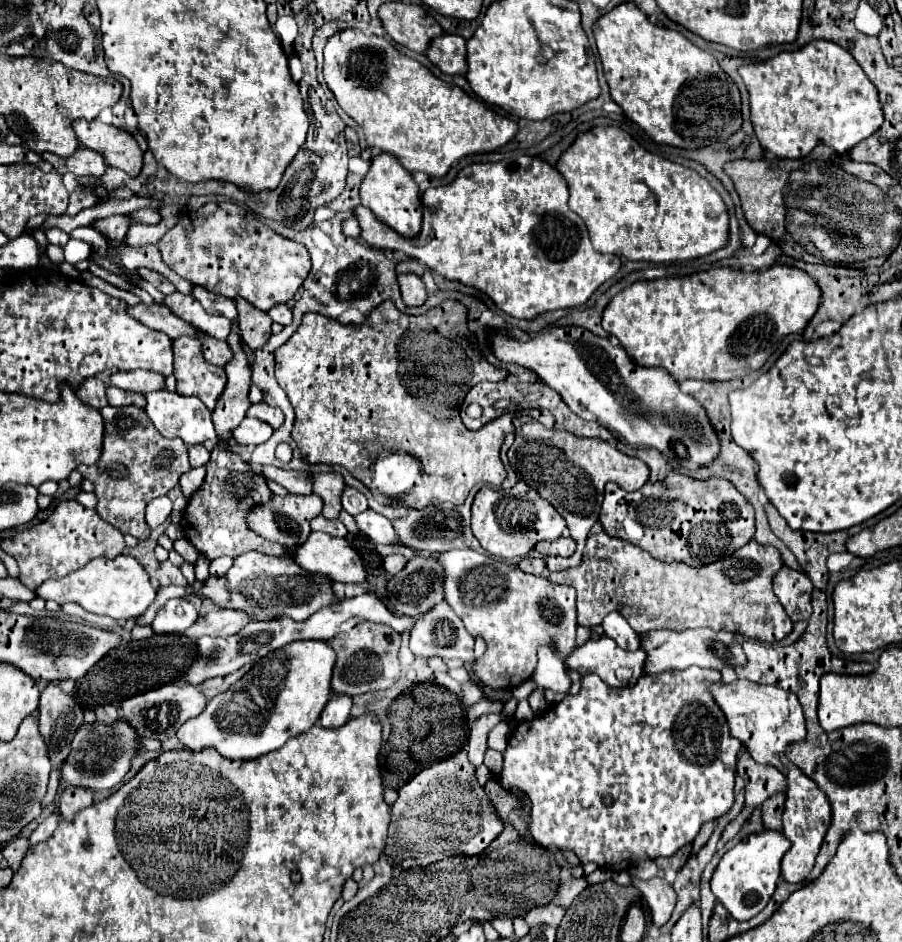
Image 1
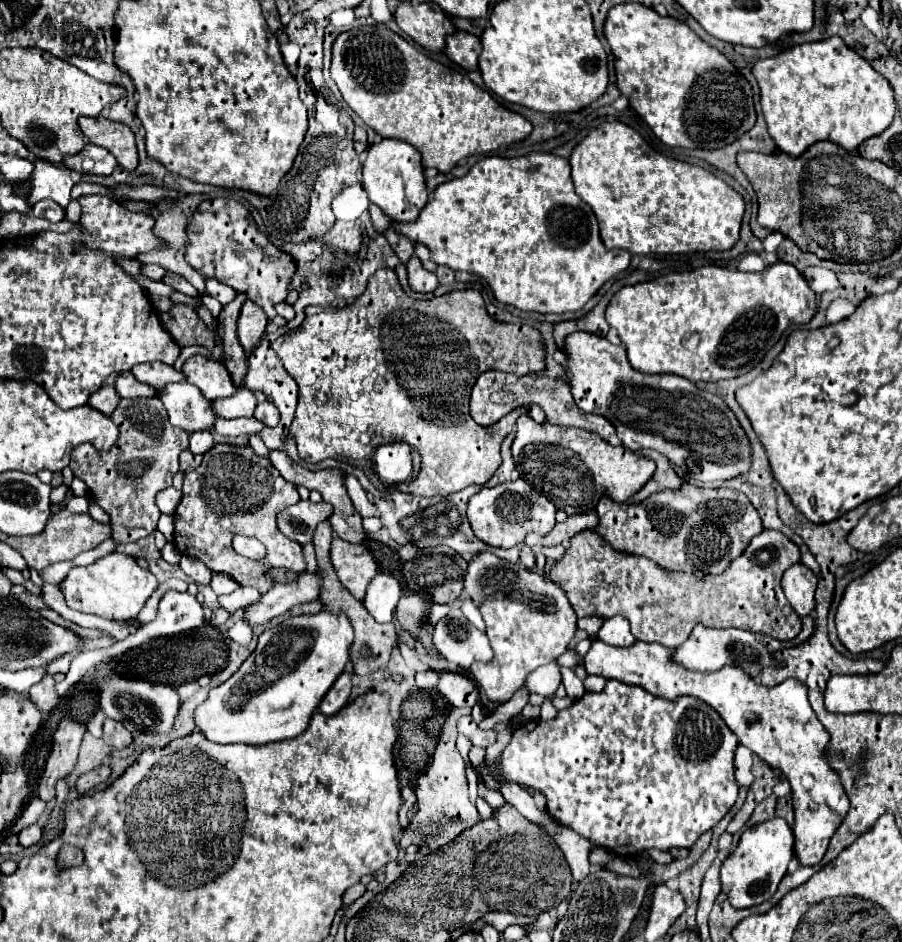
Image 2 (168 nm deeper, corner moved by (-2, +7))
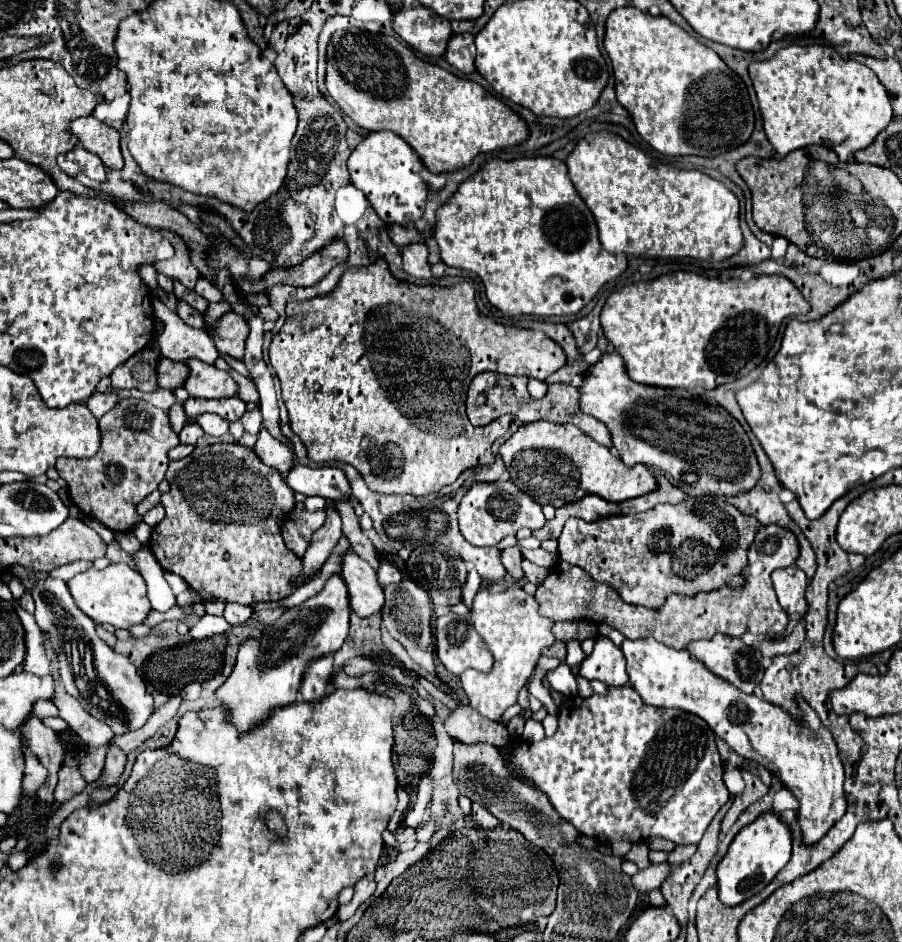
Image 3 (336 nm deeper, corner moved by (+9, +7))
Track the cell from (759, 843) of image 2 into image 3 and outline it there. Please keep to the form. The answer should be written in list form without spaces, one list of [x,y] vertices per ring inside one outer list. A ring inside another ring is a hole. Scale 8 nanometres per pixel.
[[[763,812],[755,822],[745,826],[735,840],[731,842],[727,854],[717,864],[717,888],[719,900],[725,906],[737,906],[751,896],[759,894],[775,874],[789,862],[791,858],[791,832],[781,822],[775,812]]]

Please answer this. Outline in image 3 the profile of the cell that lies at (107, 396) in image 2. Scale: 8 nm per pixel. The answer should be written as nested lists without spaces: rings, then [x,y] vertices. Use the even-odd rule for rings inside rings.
[[[93,392],[85,404],[89,406],[95,418],[101,418],[105,412],[109,412],[117,404],[117,396],[113,392]]]

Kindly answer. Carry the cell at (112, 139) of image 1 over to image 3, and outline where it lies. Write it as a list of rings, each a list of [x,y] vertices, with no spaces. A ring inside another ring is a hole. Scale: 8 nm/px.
[[[83,116],[71,122],[71,132],[89,152],[97,154],[107,168],[123,168],[123,156],[119,150],[119,130],[95,120],[93,116]]]

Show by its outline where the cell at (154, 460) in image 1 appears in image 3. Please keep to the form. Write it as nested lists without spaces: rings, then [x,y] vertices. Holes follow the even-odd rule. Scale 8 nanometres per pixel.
[[[123,398],[117,402],[113,410],[109,410],[99,420],[101,428],[101,452],[91,458],[61,458],[57,460],[57,472],[67,482],[71,500],[79,504],[81,510],[89,510],[93,520],[99,520],[113,532],[133,532],[143,516],[137,514],[137,504],[153,490],[157,490],[159,482],[165,478],[169,468],[167,452],[179,444],[179,436],[173,432],[167,412],[161,412],[153,404],[135,398]]]

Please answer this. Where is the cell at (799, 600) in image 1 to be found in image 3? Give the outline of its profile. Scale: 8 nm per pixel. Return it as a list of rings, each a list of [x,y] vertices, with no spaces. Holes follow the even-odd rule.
[[[797,566],[789,568],[779,568],[771,574],[773,588],[777,592],[779,604],[787,614],[807,612],[807,602],[805,602],[805,588],[807,588],[807,576],[803,570]]]

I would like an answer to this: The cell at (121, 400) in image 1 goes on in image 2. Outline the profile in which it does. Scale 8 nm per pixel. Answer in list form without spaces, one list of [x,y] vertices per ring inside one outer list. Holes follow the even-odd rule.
[[[122,372],[116,376],[116,382],[114,382],[118,394],[122,398],[138,398],[138,396],[154,396],[156,390],[150,386],[150,384],[144,384],[140,380],[136,380],[136,376],[132,372]]]

